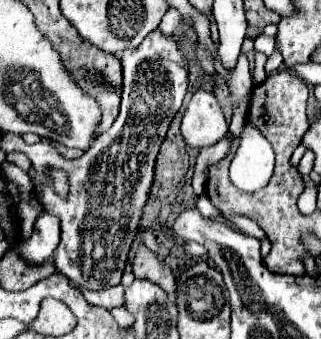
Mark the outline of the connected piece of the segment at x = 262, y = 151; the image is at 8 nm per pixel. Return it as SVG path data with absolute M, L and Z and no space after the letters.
M248 119L244 121L238 139L240 139L240 143L238 143L236 155L230 163L230 181L244 193L256 193L256 191L260 191L262 187L266 187L270 183L270 177L272 177L272 171L274 171L272 145L262 135L262 131L256 131L256 127L252 127L252 123Z

